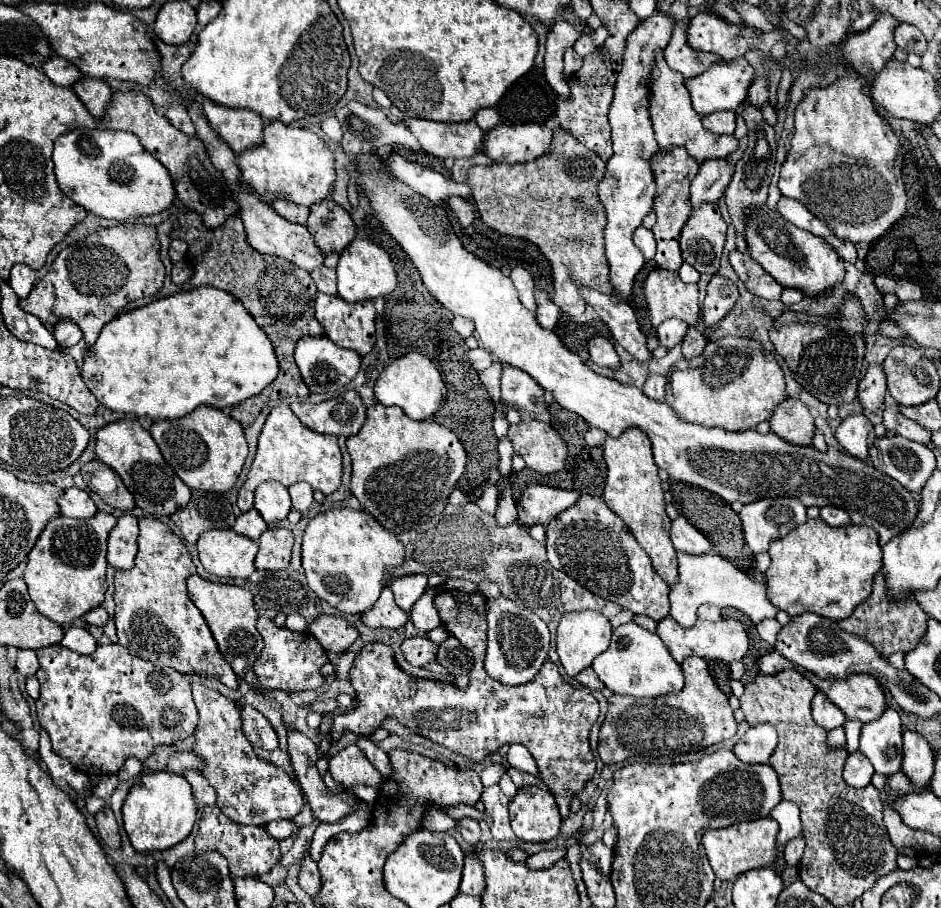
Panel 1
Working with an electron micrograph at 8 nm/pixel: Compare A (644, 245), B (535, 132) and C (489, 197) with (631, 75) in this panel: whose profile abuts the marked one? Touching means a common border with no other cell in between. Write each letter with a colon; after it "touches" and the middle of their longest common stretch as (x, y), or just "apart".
A: touches (634, 243)
B: apart
C: touches (603, 234)

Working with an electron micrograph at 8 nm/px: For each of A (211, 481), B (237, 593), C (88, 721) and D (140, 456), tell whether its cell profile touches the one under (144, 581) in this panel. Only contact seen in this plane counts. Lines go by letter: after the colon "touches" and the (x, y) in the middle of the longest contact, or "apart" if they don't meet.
A: apart
B: touches (209, 629)
C: touches (152, 662)
D: touches (151, 515)

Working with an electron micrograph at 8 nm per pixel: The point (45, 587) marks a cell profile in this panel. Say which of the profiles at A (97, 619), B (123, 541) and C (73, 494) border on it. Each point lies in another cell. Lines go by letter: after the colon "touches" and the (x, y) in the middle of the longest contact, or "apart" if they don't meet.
A: touches (91, 610)
B: touches (107, 541)
C: touches (79, 518)

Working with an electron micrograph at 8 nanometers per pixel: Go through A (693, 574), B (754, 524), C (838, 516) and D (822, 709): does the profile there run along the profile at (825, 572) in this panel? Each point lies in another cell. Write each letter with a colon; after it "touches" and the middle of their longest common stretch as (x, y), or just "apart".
A: touches (768, 597)
B: touches (786, 535)
C: touches (832, 526)
D: apart

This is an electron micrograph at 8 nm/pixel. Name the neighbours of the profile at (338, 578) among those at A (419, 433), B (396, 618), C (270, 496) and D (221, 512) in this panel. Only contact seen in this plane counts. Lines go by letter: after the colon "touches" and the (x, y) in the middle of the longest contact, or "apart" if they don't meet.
A: touches (379, 522)
B: touches (376, 600)
C: apart
D: apart

